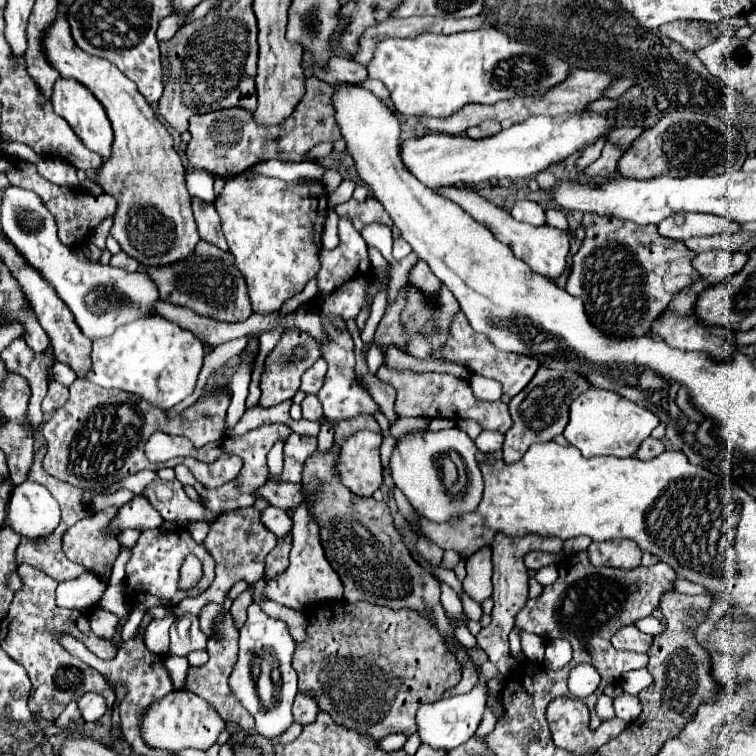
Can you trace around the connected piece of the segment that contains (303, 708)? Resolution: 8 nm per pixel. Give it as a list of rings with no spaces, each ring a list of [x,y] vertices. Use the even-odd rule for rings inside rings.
[[[302,693],[296,695],[294,707],[292,707],[292,713],[294,713],[296,723],[300,723],[300,725],[310,725],[310,723],[316,719],[318,711],[320,711],[320,709],[318,709],[318,705],[316,705],[316,701],[314,701],[312,697],[302,695]]]

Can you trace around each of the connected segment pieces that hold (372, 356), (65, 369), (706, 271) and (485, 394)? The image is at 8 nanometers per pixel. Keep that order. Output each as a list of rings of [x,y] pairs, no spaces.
[[[372,347],[372,349],[368,351],[368,359],[366,359],[366,363],[368,363],[368,371],[370,371],[372,375],[376,375],[378,367],[382,365],[382,353],[380,353],[378,347]]]
[[[58,361],[58,363],[54,365],[54,379],[56,379],[58,383],[70,387],[70,385],[74,383],[74,379],[76,379],[76,373],[74,373],[66,363],[60,363],[60,361]]]
[[[706,251],[706,253],[698,253],[692,265],[696,267],[696,271],[704,277],[708,285],[716,285],[720,281],[726,281],[734,273],[740,273],[746,261],[748,261],[746,253]]]
[[[472,375],[470,377],[470,387],[474,391],[476,397],[480,399],[496,399],[496,381],[494,379],[488,379],[488,377],[482,377],[482,375]]]

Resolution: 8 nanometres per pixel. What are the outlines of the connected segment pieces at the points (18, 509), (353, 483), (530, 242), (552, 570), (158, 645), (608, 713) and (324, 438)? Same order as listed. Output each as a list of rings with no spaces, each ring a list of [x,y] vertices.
[[[34,481],[16,485],[10,497],[8,523],[10,527],[30,539],[50,535],[58,527],[60,507],[50,491]]]
[[[358,431],[340,447],[336,475],[344,487],[360,497],[372,497],[382,485],[380,443],[382,437],[378,433]]]
[[[446,187],[446,189],[440,189],[440,195],[452,199],[464,211],[468,211],[478,223],[486,225],[500,243],[508,245],[514,251],[514,255],[518,259],[522,259],[536,273],[546,275],[550,279],[556,279],[556,277],[560,277],[564,273],[566,255],[570,251],[570,239],[572,239],[570,229],[556,229],[556,227],[548,227],[548,225],[546,227],[544,225],[542,227],[532,227],[528,223],[518,223],[516,219],[512,219],[510,213],[506,213],[504,209],[496,207],[494,203],[482,199],[478,193],[474,193],[472,189],[466,189],[466,187]]]
[[[551,565],[538,570],[535,578],[542,586],[546,586],[554,583],[558,575],[558,567],[556,567],[556,565]]]
[[[168,615],[164,619],[154,619],[150,623],[150,627],[146,629],[146,633],[144,633],[144,645],[154,655],[168,655],[170,645],[169,629],[170,625],[174,623],[174,619],[176,617],[172,617],[172,615]]]
[[[602,694],[600,697],[598,697],[595,710],[598,717],[600,717],[602,721],[608,721],[615,717],[613,699],[605,694]]]
[[[322,423],[318,433],[317,450],[326,452],[334,444],[334,431],[329,423]]]

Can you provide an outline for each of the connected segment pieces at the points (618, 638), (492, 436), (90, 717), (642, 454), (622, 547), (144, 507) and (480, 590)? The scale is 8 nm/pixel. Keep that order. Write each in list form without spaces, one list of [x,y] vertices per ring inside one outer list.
[[[626,625],[622,627],[618,633],[614,633],[612,637],[612,645],[616,649],[630,649],[630,651],[638,651],[638,653],[646,653],[648,647],[652,645],[650,635],[642,633],[636,625]]]
[[[482,431],[476,437],[476,447],[480,453],[492,453],[492,451],[500,451],[502,443],[504,443],[504,435],[500,435],[498,431]]]
[[[86,693],[80,701],[80,713],[82,713],[82,719],[84,721],[98,721],[102,715],[104,715],[104,699],[100,693]]]
[[[648,437],[648,439],[640,445],[640,449],[638,449],[636,457],[638,457],[638,459],[652,459],[652,457],[658,457],[664,449],[666,449],[666,447],[664,447],[664,443],[662,443],[662,441]]]
[[[602,541],[602,543],[592,543],[588,547],[590,561],[594,565],[606,565],[606,567],[624,567],[624,569],[634,569],[640,565],[642,551],[634,541]]]
[[[138,495],[134,497],[128,505],[120,507],[118,511],[118,517],[114,519],[114,533],[120,533],[124,527],[130,527],[130,529],[158,529],[162,527],[164,519],[162,515],[148,503],[146,497]]]
[[[484,547],[466,561],[468,577],[464,579],[464,591],[474,601],[482,603],[492,597],[492,557],[490,549]]]

